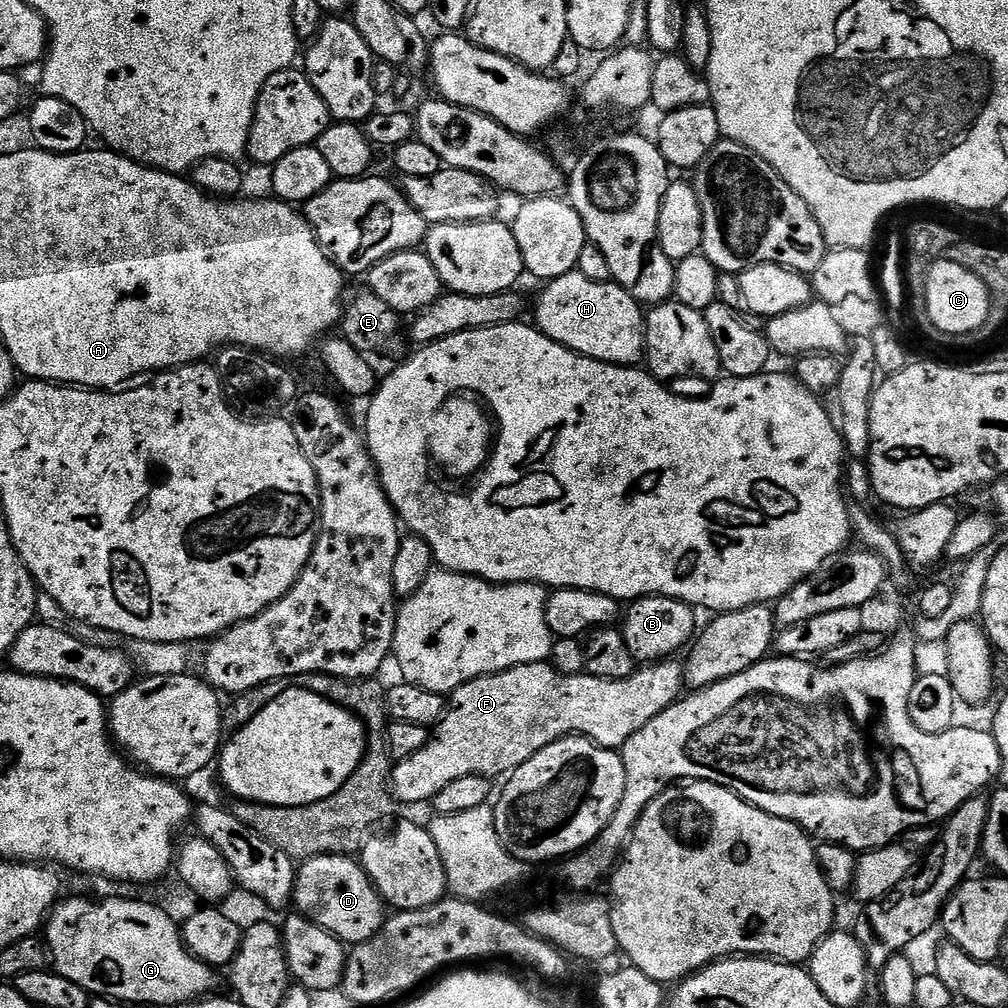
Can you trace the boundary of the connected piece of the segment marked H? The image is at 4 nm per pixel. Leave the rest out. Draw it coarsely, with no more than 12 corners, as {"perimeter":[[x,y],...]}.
{"perimeter":[[580,271],[543,285],[535,327],[603,364],[645,359],[645,309]]}

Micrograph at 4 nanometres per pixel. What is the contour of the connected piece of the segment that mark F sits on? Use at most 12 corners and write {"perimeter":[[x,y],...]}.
{"perimeter":[[673,658],[603,680],[548,662],[451,693],[393,767],[399,803],[507,777],[573,734],[619,750],[681,699]]}

